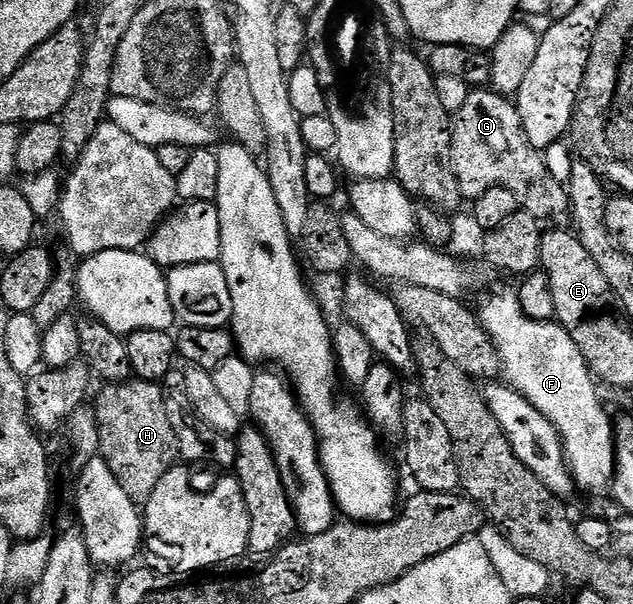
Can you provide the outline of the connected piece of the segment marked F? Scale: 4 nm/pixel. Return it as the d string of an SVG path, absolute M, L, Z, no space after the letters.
M514 289L502 291L491 303L484 304L482 311L480 310L480 318L486 332L490 334L490 340L498 350L499 357L502 358L505 382L522 394L533 407L540 409L552 421L552 425L558 427L558 432L562 435L562 444L566 449L566 461L575 484L586 491L602 491L605 487L607 490L615 479L614 423L612 415L610 419L601 397L598 396L599 384L589 365L584 361L580 349L576 349L576 341L572 341L570 334L557 321L549 323L532 321L532 317L524 313L517 290Z

